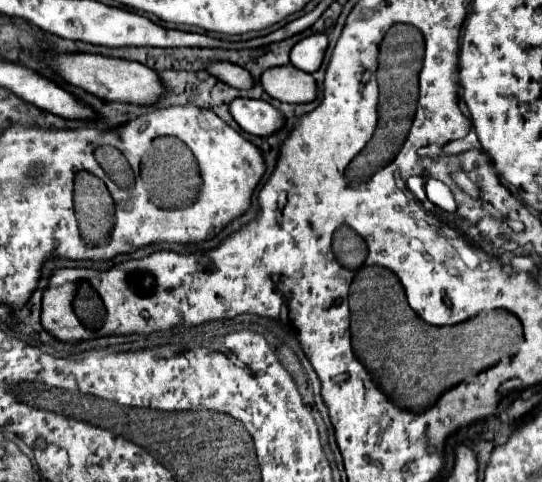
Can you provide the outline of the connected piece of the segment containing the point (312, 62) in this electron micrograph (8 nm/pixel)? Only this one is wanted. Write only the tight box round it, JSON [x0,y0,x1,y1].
[290,33,328,73]

